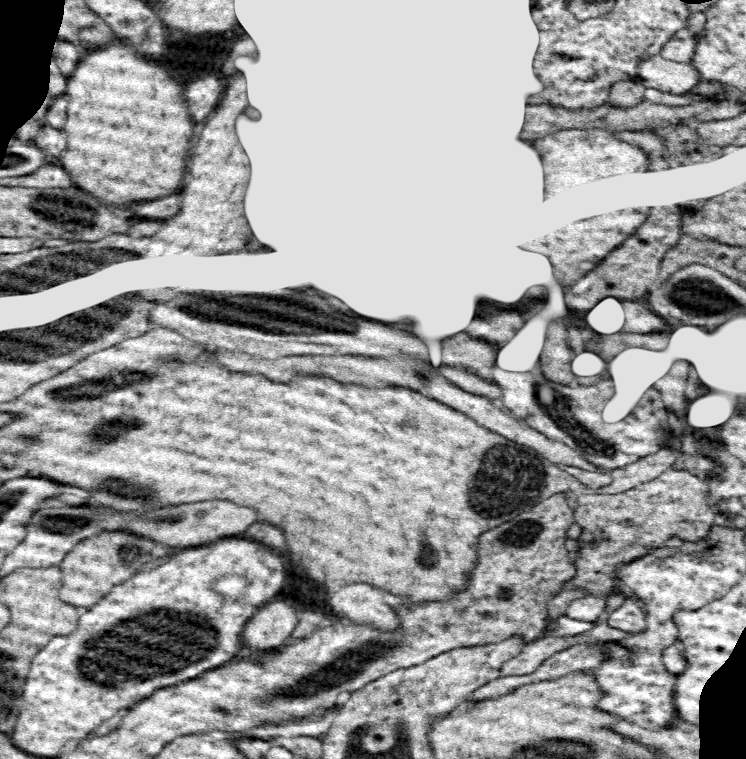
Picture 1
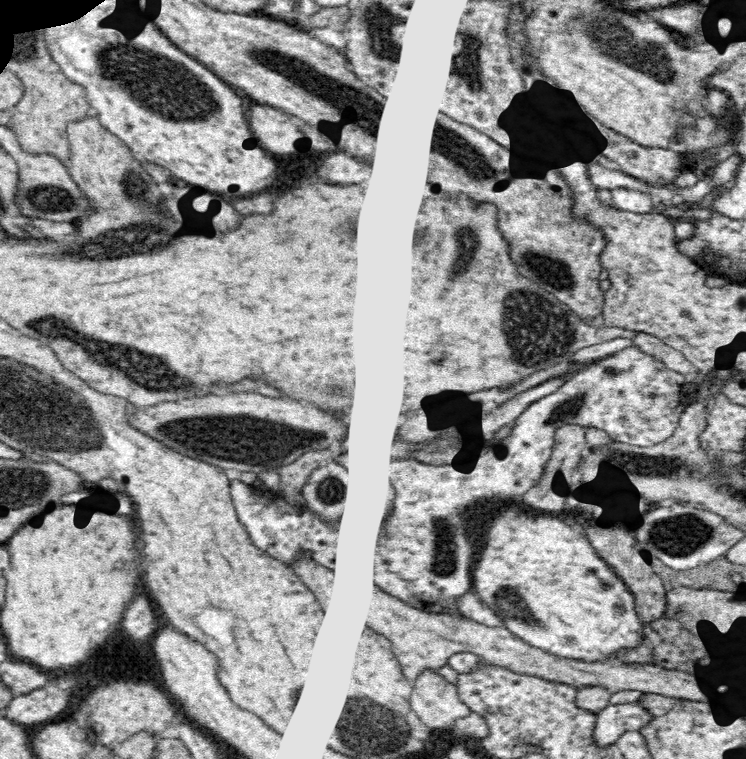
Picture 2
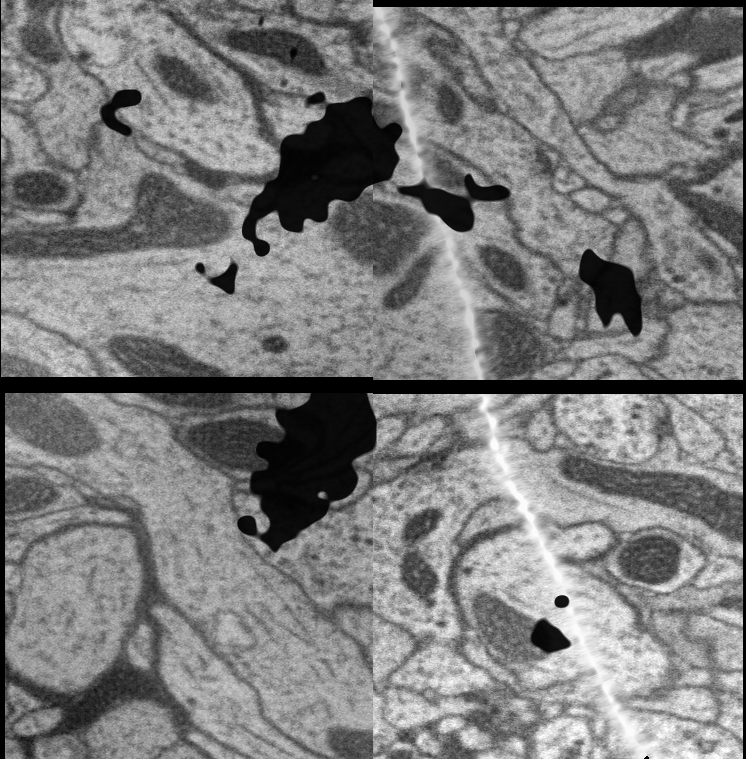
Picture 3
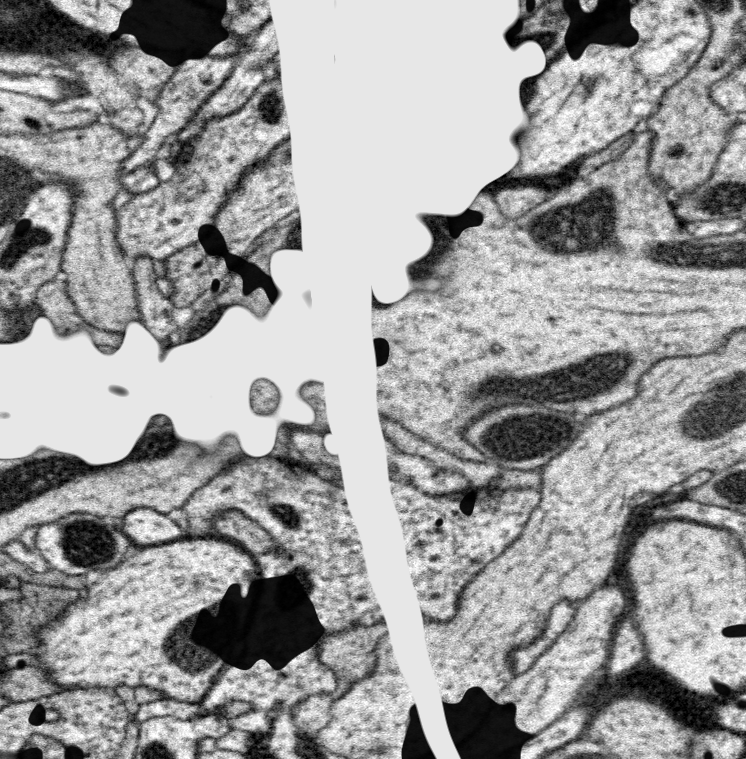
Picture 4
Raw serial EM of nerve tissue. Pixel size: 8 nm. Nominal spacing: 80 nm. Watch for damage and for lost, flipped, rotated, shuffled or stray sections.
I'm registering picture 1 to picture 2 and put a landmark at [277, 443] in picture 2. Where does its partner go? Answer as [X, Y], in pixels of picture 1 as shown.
[303, 315]

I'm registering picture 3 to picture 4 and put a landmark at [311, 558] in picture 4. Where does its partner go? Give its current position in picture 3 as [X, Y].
[405, 558]

